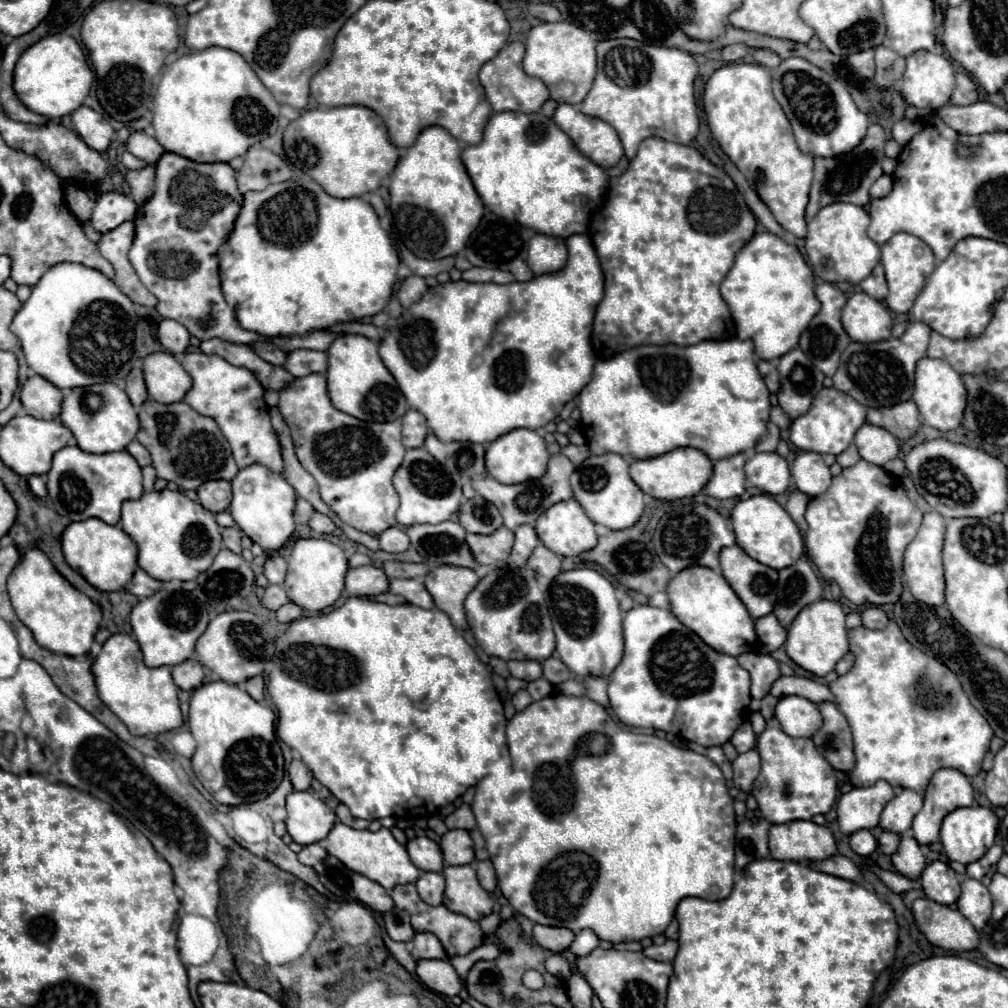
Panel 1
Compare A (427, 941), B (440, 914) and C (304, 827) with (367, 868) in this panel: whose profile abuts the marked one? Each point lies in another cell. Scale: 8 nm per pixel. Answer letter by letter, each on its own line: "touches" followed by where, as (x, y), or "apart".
A: apart
B: touches (402, 883)
C: touches (329, 831)

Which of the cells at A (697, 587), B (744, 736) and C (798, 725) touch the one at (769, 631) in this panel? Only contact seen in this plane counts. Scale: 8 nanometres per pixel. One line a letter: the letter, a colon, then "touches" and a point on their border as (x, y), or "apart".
A: touches (756, 635)
B: apart
C: apart

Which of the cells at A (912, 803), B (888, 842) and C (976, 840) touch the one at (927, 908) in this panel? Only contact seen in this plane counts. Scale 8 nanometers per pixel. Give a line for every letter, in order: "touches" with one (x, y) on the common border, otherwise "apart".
A: apart
B: apart
C: apart

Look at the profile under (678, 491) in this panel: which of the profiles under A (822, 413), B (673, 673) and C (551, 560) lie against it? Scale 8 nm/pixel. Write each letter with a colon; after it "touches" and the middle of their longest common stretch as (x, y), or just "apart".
A: apart
B: apart
C: apart

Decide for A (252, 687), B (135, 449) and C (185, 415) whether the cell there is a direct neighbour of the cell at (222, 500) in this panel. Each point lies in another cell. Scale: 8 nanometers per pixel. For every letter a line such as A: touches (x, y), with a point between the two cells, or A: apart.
A: apart
B: apart
C: touches (212, 479)

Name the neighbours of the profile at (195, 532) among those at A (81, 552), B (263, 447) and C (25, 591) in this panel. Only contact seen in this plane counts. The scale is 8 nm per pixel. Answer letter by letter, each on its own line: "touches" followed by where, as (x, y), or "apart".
A: touches (132, 540)
B: apart
C: apart

